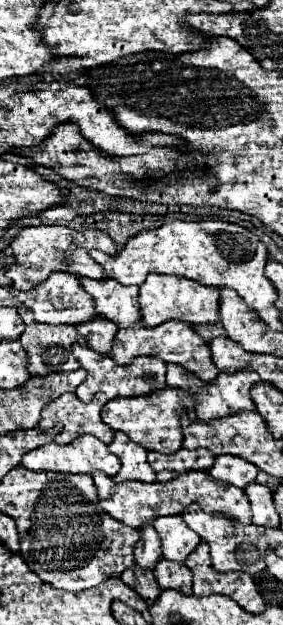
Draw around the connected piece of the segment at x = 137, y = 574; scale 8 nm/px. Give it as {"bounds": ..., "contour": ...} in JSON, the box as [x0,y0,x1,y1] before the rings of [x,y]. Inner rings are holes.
{"bounds":[120,566,160,604],"contour":[[[134,566],[130,570],[124,570],[124,574],[120,576],[132,590],[136,590],[142,598],[146,598],[148,604],[152,604],[158,594],[160,594],[160,586],[152,574],[152,570],[142,570],[140,566]]]}

